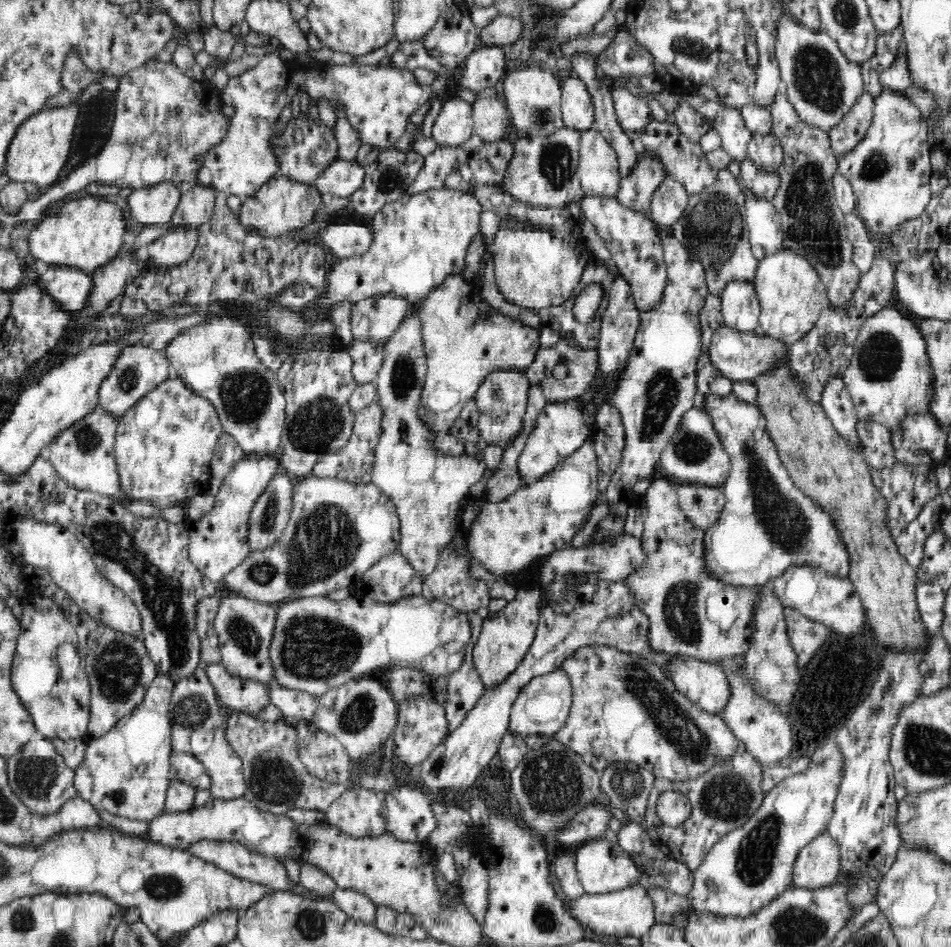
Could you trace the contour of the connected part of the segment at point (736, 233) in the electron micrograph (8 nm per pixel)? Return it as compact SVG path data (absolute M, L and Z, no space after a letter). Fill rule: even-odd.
M726 168L724 171L720 171L716 183L712 184L711 188L700 192L700 195L691 196L684 216L678 222L674 222L674 226L669 227L668 232L671 232L671 236L682 243L691 259L703 265L709 293L720 295L732 280L748 283L753 282L756 278L759 261L751 251L748 232L742 217L742 205L743 189L740 187L740 181L729 173L729 168Z

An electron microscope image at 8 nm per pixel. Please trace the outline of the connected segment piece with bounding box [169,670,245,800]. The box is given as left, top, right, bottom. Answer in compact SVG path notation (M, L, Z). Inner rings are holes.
M204 670L195 672L177 682L169 715L172 725L171 746L175 753L195 756L211 778L211 796L218 800L236 800L243 796L245 780L243 762L228 743L225 734L226 711L219 702L217 692Z

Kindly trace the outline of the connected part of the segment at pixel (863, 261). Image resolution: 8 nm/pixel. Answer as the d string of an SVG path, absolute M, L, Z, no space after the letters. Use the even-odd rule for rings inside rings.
M856 212L844 215L848 240L853 246L853 262L861 274L870 270L877 257L878 246Z

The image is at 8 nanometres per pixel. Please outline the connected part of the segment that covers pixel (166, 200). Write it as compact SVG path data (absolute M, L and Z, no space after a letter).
M168 182L134 189L127 198L130 214L136 222L144 225L171 222L181 193L181 188L176 188Z

